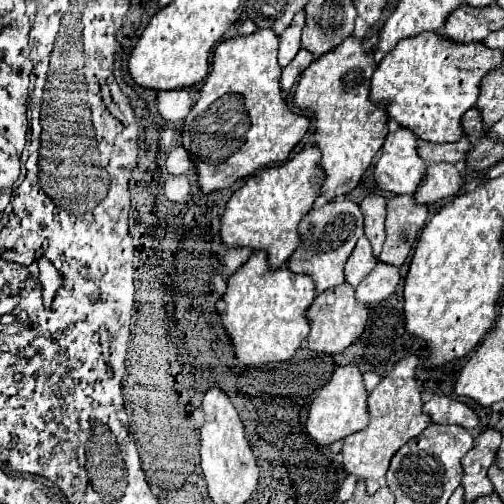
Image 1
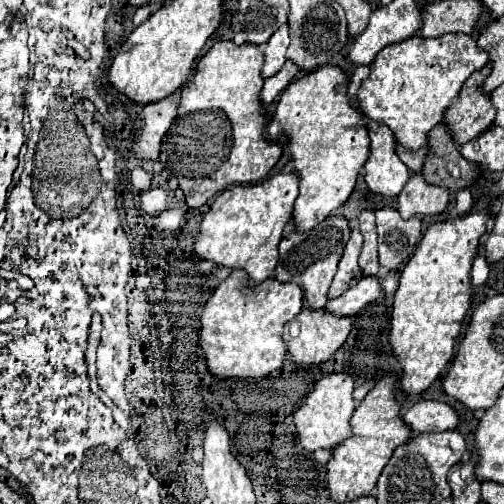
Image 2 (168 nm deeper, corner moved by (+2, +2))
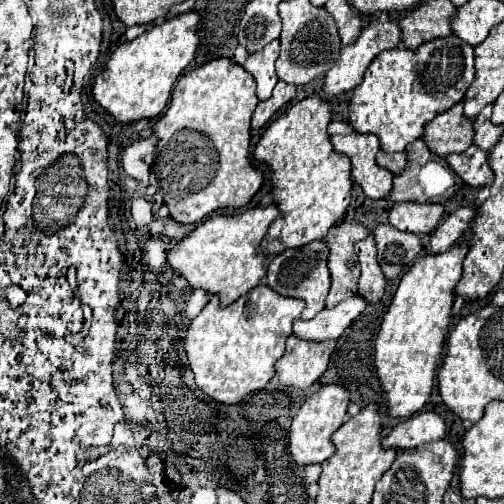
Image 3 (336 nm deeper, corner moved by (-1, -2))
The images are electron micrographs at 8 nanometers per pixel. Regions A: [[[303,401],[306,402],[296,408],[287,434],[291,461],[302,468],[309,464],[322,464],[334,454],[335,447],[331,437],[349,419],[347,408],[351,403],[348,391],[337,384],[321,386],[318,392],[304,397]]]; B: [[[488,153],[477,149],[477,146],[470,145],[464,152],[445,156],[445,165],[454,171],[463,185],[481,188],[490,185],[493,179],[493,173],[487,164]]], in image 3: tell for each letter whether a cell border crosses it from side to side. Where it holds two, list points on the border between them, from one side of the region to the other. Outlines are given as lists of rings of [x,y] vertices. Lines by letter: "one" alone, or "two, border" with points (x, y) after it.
A: one
B: one

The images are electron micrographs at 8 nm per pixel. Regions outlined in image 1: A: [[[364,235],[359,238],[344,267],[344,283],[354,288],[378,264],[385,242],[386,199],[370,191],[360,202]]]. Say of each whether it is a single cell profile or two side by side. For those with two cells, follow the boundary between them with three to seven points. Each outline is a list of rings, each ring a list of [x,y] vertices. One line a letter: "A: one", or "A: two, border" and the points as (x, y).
A: two, border (363, 235), (368, 240), (372, 254), (377, 259)

